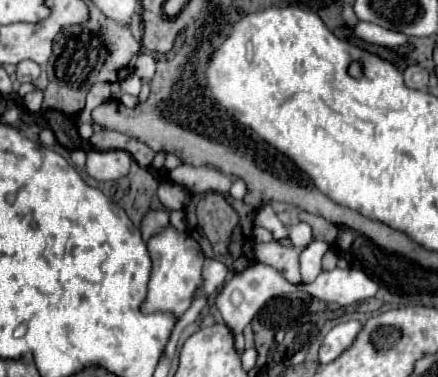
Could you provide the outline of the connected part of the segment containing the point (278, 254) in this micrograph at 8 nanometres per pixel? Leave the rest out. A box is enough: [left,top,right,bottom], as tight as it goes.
[254,241,306,283]

